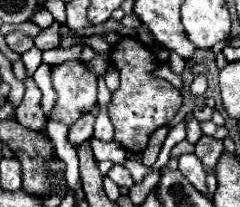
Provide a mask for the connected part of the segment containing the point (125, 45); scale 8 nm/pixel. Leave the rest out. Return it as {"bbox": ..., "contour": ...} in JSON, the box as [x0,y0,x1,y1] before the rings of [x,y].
{"bbox":[108,37,182,153],"contour":[[[120,37],[120,41],[110,49],[110,63],[120,73],[120,87],[112,91],[112,99],[108,103],[108,115],[114,123],[114,141],[130,153],[142,153],[150,135],[172,121],[182,105],[182,93],[168,81],[152,77],[160,67],[160,61],[136,37]]]}

